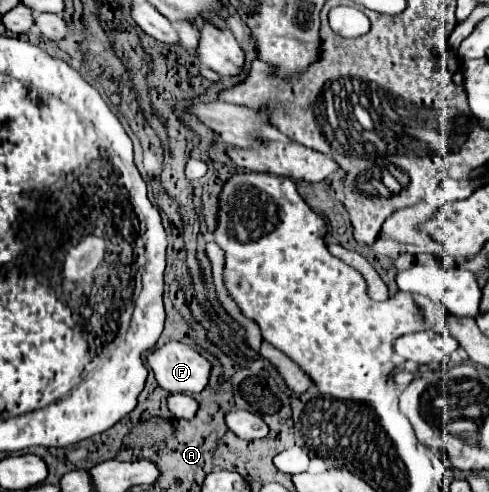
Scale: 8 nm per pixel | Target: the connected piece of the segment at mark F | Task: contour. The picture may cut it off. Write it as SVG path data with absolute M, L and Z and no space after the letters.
M170 341L154 349L146 363L154 371L158 385L168 393L202 393L212 371L212 363L182 341Z

